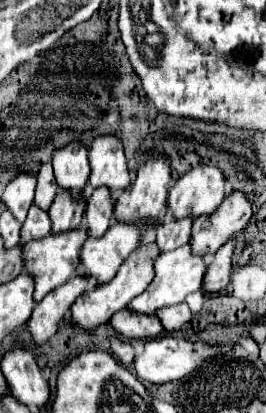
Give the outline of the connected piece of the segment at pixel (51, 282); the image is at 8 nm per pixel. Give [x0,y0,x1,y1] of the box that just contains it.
[22,228,86,304]

